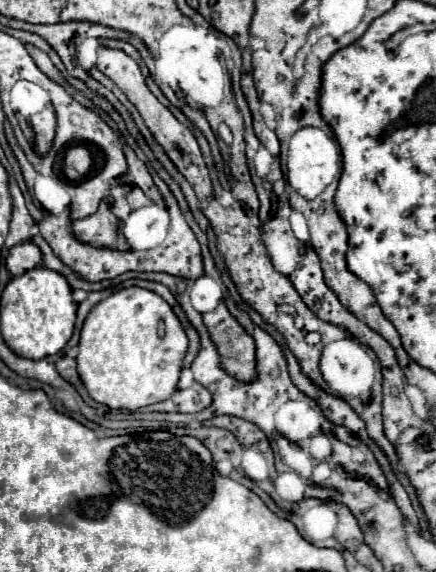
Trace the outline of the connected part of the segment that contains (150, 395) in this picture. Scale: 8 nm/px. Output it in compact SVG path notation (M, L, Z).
M128 287L112 293L90 311L78 349L78 373L88 395L110 409L136 411L166 401L176 391L188 337L172 307L158 293Z

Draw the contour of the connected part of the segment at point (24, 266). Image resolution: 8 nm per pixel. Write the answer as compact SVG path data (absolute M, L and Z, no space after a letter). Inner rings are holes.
M20 243L10 249L10 255L6 257L6 267L8 271L18 277L42 263L42 253L34 243Z

